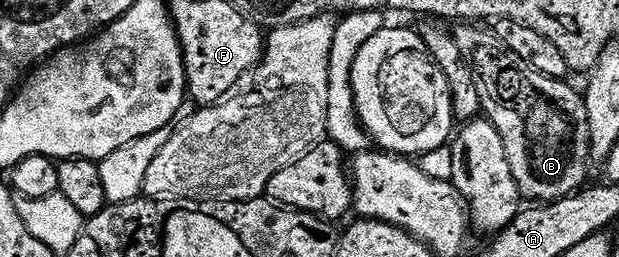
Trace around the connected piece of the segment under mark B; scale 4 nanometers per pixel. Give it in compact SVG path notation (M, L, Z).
M458 24L453 30L455 42L461 55L469 63L474 72L478 95L482 101L484 116L497 127L502 142L505 143L509 165L519 184L520 194L524 198L532 197L532 202L546 203L559 201L579 192L588 184L587 176L591 173L593 158L591 155L591 136L589 135L589 111L587 98L566 80L549 75L541 75L541 71L533 71L521 55L516 55L501 43L498 34L487 32L483 27L471 24Z

